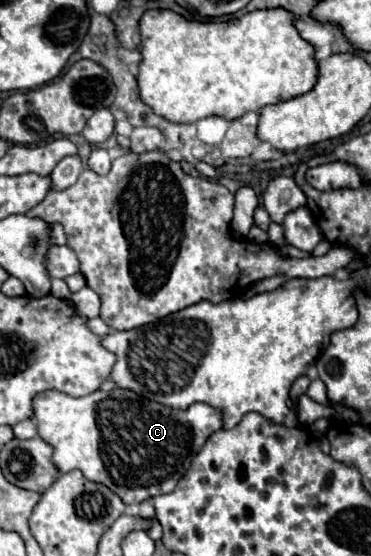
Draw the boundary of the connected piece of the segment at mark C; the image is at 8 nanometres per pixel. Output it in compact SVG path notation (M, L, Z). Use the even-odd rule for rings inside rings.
M126 389L94 391L78 399L44 391L32 399L32 411L38 435L52 445L52 463L58 473L78 469L88 481L112 489L126 505L170 493L206 439L222 427L222 415L206 403L178 411Z

